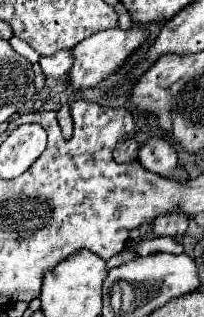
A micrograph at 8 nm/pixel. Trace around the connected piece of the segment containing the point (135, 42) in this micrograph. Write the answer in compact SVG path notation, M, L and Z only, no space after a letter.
M114 27L114 29L106 29L106 31L100 31L96 35L90 35L88 39L84 39L82 43L78 43L74 47L76 51L76 67L72 67L72 71L68 73L70 75L70 83L76 85L76 87L92 87L92 85L98 85L102 79L108 79L110 75L118 73L118 69L126 63L126 59L142 47L142 43L148 39L148 31L140 29L140 27L132 27L132 29L120 29L120 27Z

